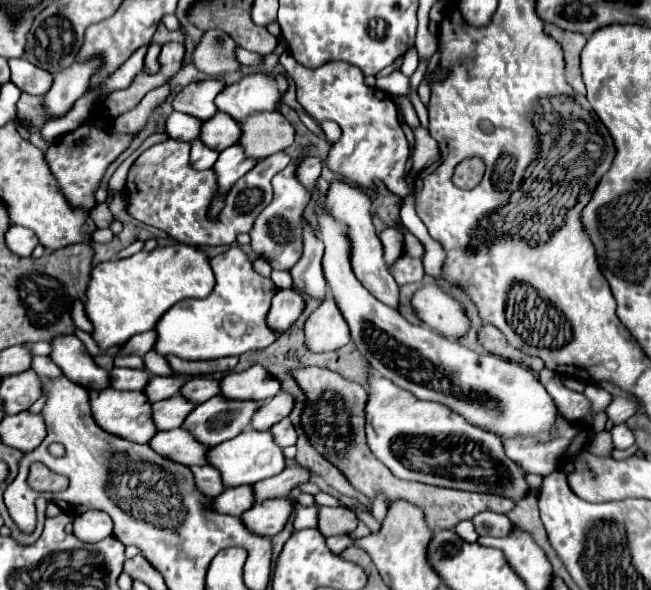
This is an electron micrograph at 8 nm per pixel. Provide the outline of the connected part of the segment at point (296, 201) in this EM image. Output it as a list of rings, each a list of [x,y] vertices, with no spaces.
[[[290,163],[284,171],[280,171],[274,179],[272,179],[272,189],[274,189],[274,199],[272,203],[256,217],[254,227],[250,231],[252,243],[250,247],[254,249],[254,253],[258,253],[260,257],[264,257],[272,269],[292,269],[294,263],[298,263],[298,259],[302,257],[302,213],[310,201],[308,191],[296,181],[294,177],[294,169],[296,163]]]

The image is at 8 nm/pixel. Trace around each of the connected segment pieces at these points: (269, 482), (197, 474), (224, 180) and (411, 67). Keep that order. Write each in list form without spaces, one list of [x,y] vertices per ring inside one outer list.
[[[300,465],[294,467],[286,467],[280,475],[262,479],[258,483],[254,483],[254,499],[256,503],[266,501],[266,499],[280,499],[284,495],[288,495],[292,489],[296,489],[296,485],[306,483],[310,477],[310,471],[306,471]]]
[[[198,465],[198,467],[190,467],[192,475],[194,475],[194,483],[196,487],[210,497],[216,497],[222,493],[224,485],[220,479],[220,473],[212,467],[212,465]]]
[[[236,145],[228,147],[228,149],[224,149],[220,153],[218,161],[212,167],[214,173],[216,173],[216,193],[214,193],[214,199],[212,199],[210,209],[208,209],[208,217],[210,219],[216,219],[222,213],[222,207],[224,207],[228,191],[254,165],[256,165],[256,161],[244,157],[244,151],[240,147],[236,147]]]
[[[410,47],[406,53],[404,53],[404,65],[402,65],[402,73],[406,77],[410,77],[418,67],[418,53],[416,53],[416,47]]]

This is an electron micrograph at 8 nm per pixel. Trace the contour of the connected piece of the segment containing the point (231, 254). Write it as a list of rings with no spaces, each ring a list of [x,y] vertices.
[[[230,247],[226,253],[210,261],[216,275],[216,287],[206,299],[186,299],[170,307],[156,323],[158,339],[152,347],[158,355],[176,355],[188,361],[220,359],[228,355],[242,355],[252,349],[264,349],[276,341],[278,333],[266,327],[266,313],[270,301],[278,291],[270,279],[260,277],[252,269],[252,261],[240,247]]]

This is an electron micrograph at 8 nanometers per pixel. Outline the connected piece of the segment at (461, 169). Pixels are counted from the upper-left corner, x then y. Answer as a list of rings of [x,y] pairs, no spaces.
[[[478,157],[464,159],[454,169],[452,183],[456,187],[462,187],[462,189],[472,189],[472,187],[476,187],[482,181],[482,175],[484,175],[484,163],[482,163],[482,159],[478,159]]]

